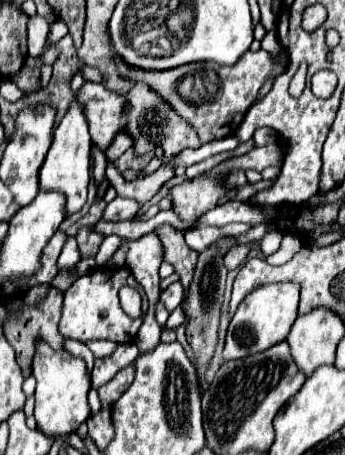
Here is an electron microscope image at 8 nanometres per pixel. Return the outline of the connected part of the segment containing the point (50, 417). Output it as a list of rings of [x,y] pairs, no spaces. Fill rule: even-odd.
[[[47,342],[37,344],[37,352],[33,358],[33,376],[37,380],[35,390],[35,420],[37,428],[49,436],[61,436],[71,430],[77,430],[83,420],[89,418],[89,378],[87,368],[81,358],[71,356],[69,352],[55,352],[47,346]]]

